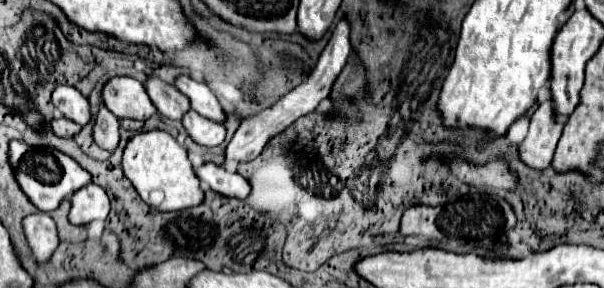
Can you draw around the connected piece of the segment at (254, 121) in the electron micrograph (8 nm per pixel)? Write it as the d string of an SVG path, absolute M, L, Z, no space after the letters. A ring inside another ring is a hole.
M345 16L337 22L337 26L335 26L335 30L333 30L333 36L331 36L331 40L327 42L325 50L321 52L315 70L311 72L311 76L309 76L303 84L299 84L297 88L289 90L289 92L287 92L283 98L279 98L273 106L261 110L261 112L255 114L255 116L249 116L249 118L245 118L245 120L241 122L241 126L237 128L233 140L229 142L229 146L227 146L227 150L225 150L227 160L235 160L235 162L253 160L253 158L265 148L265 144L267 144L273 136L277 136L279 132L283 132L283 130L285 130L289 124L293 124L297 118L301 118L301 116L313 112L313 110L329 96L331 84L333 84L333 80L337 78L337 74L341 72L341 68L345 66L345 60L347 60L347 56L349 56L349 52L351 52L351 40L349 40L351 30L349 30L349 26L351 26L351 24L349 24L349 20L347 20Z

